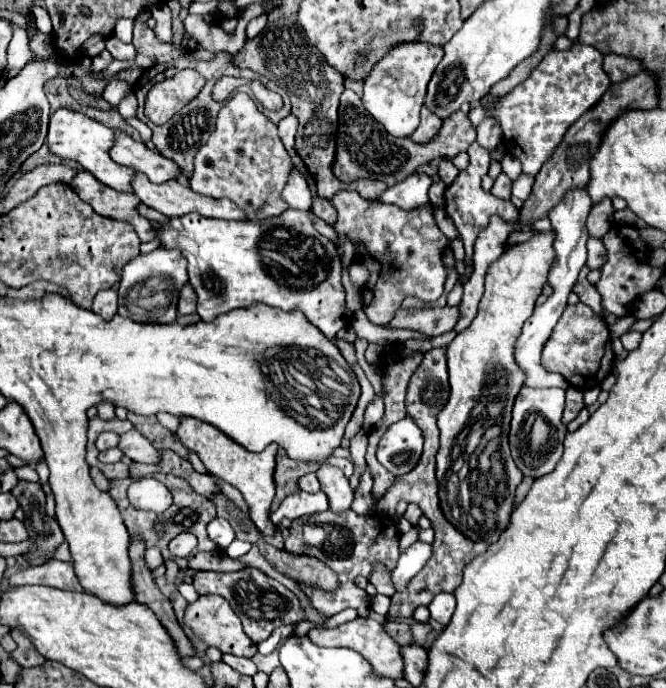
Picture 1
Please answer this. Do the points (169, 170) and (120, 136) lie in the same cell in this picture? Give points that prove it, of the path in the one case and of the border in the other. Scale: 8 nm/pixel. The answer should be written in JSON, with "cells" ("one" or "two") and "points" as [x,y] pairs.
{"cells":"one","points":[[161,160],[134,160],[119,147]]}

